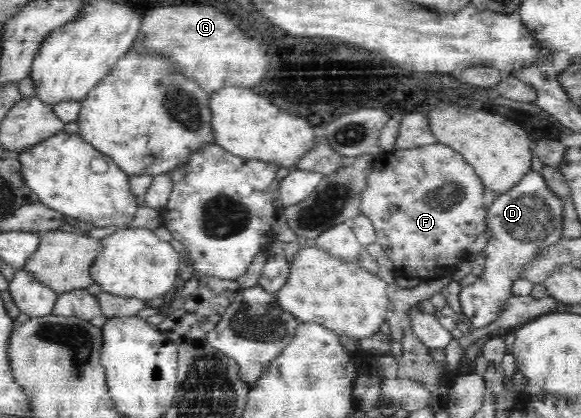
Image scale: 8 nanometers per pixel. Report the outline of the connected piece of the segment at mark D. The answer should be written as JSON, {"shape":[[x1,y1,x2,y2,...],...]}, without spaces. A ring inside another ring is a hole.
{"shape":[[536,170,524,172,522,178,508,190,496,193,492,204,486,208,484,220,486,246,484,266,480,275,464,290,459,300,463,315,470,319,471,328,488,329,496,325,508,302,516,298,512,284,534,265,552,246,564,238,565,198,555,194,544,175]]}

